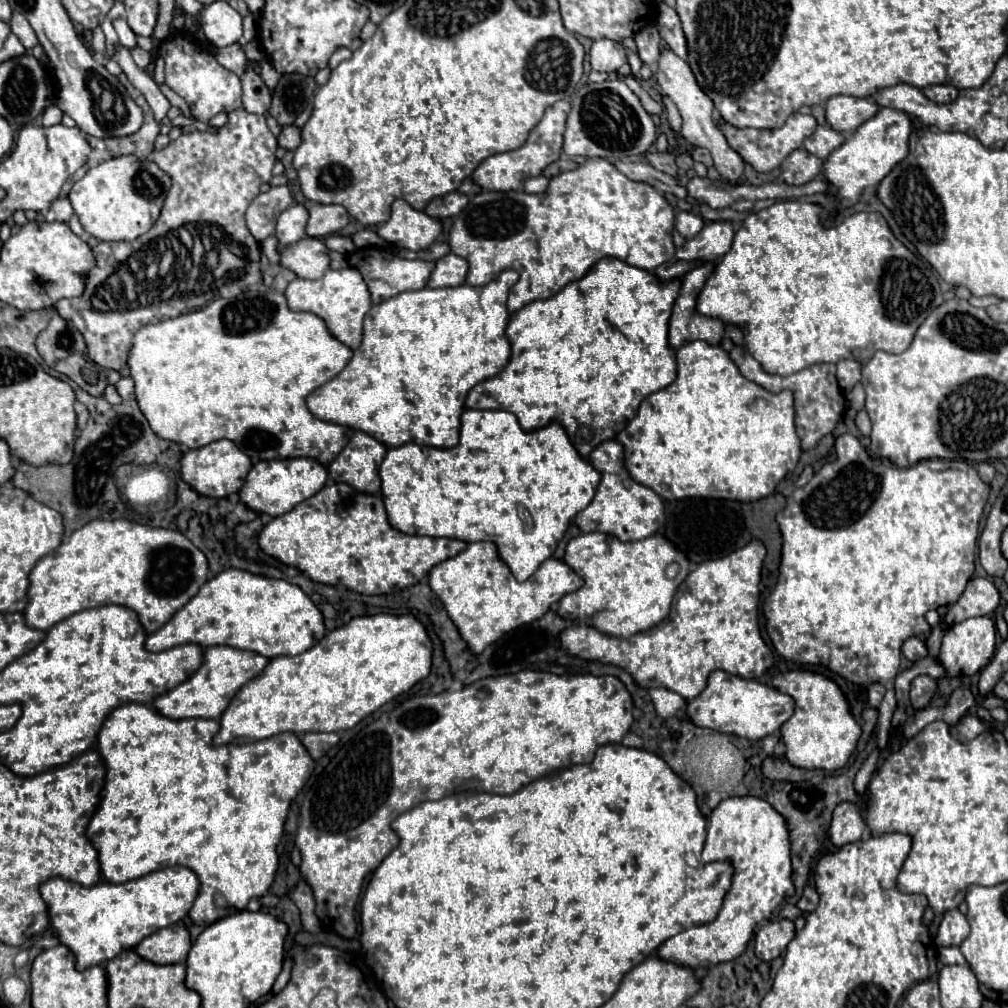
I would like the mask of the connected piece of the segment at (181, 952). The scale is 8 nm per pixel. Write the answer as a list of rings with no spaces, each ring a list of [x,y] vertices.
[[[170,925],[156,933],[152,933],[148,939],[144,939],[136,953],[152,963],[168,965],[168,963],[186,963],[188,951],[190,951],[190,935],[184,925]]]

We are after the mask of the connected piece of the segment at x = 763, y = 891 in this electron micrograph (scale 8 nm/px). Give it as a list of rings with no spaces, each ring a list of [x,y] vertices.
[[[728,797],[720,801],[718,807],[712,811],[702,861],[708,863],[720,859],[732,861],[734,879],[730,891],[724,897],[724,905],[718,917],[710,923],[694,925],[670,937],[658,949],[658,955],[662,959],[692,969],[704,969],[708,965],[736,959],[746,949],[746,943],[754,935],[756,925],[766,921],[772,915],[772,911],[796,891],[792,883],[788,823],[768,801],[760,797]]]

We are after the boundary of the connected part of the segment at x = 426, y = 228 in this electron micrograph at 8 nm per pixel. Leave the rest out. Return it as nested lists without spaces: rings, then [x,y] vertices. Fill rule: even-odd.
[[[404,199],[392,203],[390,219],[378,229],[378,235],[398,247],[410,251],[428,249],[442,233],[442,223],[424,211],[412,209]]]

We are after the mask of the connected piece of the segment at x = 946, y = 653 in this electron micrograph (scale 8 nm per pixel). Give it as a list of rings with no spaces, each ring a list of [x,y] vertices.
[[[972,617],[962,623],[952,625],[944,639],[942,639],[942,649],[940,649],[940,663],[946,667],[950,677],[956,675],[974,675],[980,669],[988,665],[988,661],[994,655],[996,645],[996,623],[992,617]]]

